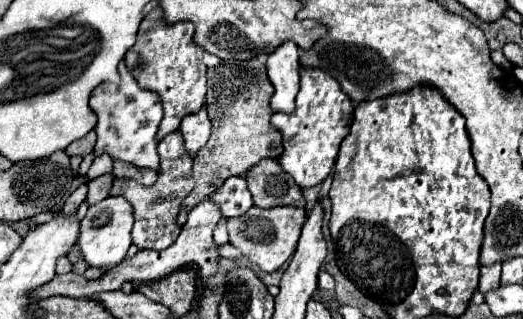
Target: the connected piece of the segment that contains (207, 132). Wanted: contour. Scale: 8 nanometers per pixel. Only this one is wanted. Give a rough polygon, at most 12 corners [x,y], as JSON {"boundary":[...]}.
{"boundary":[[207,110],[185,116],[179,130],[195,156],[211,136]]}

